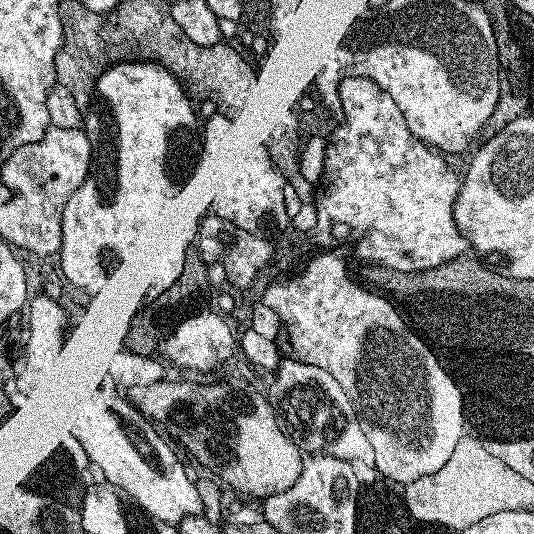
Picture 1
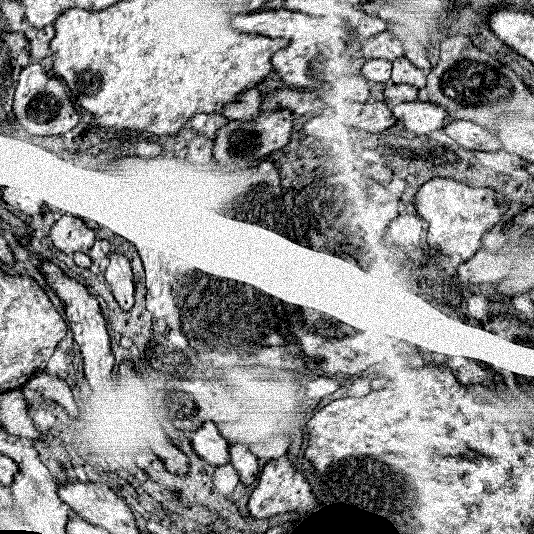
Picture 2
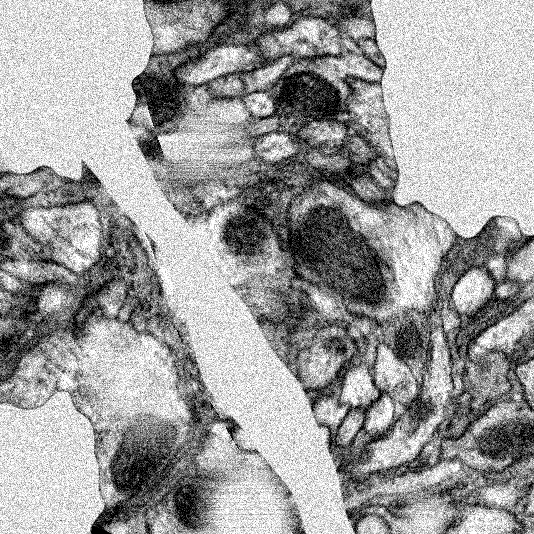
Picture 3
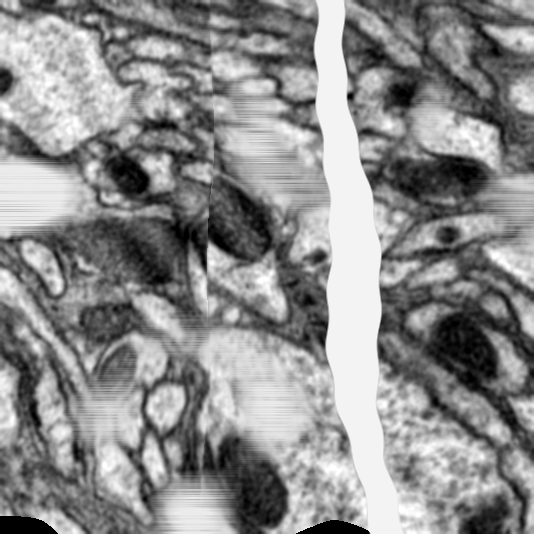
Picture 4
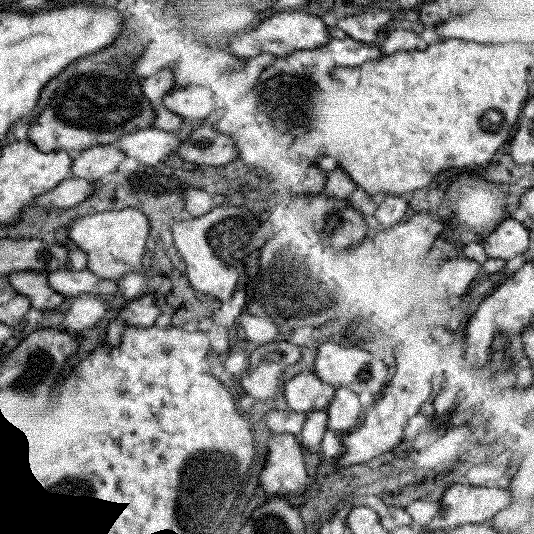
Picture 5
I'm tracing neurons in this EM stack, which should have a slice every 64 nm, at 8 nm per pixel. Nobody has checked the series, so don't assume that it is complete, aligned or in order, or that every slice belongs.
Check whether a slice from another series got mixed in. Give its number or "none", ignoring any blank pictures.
1

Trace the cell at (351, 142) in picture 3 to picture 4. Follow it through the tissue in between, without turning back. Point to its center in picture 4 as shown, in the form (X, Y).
(125, 138)

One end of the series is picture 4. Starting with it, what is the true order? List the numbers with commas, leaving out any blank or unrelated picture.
4, 2, 5, 3

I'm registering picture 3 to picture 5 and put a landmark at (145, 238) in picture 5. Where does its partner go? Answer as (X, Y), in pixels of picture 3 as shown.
(106, 230)

